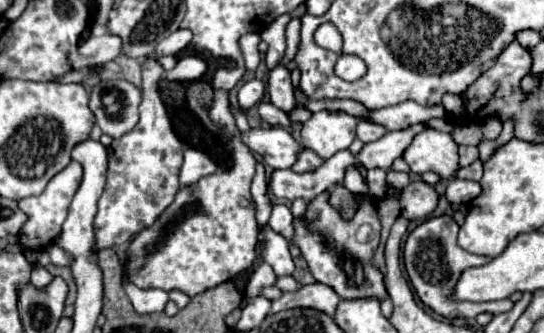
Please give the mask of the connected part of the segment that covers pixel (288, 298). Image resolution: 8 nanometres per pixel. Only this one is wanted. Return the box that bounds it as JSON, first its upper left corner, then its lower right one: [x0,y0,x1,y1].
[271,283,339,315]

